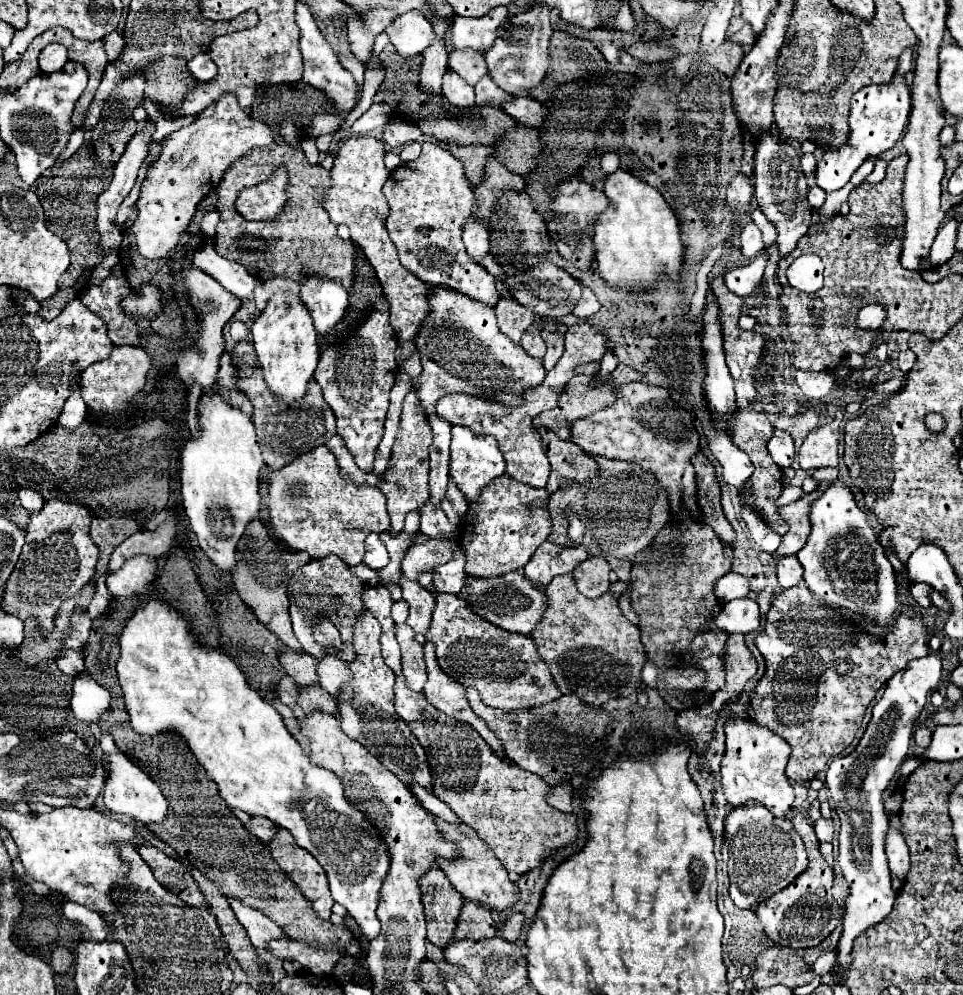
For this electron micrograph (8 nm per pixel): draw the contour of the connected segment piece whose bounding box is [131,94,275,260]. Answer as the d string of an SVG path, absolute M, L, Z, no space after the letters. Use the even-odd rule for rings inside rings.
M231 94L221 96L215 104L205 108L191 126L181 128L181 130L169 134L167 138L163 138L161 140L161 146L163 146L161 148L161 156L149 168L149 172L145 174L145 182L141 184L141 196L137 200L139 216L133 222L133 226L131 226L131 230L137 234L137 249L139 253L149 260L165 258L179 244L181 234L189 226L189 222L191 222L191 218L195 214L197 204L211 192L213 180L215 180L215 188L217 188L217 184L219 184L221 176L225 174L225 170L231 168L241 156L249 154L253 148L267 148L271 144L275 144L273 130L267 124L247 116L243 112L243 108L239 106L237 98L231 96Z

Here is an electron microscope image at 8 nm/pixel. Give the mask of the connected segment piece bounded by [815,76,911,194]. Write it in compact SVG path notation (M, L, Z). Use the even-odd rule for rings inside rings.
M895 76L891 84L883 84L883 86L873 84L873 86L861 88L857 92L857 96L853 96L853 100L851 100L849 140L839 150L825 152L823 158L817 162L817 170L815 170L817 186L821 186L827 194L831 194L849 182L851 174L863 164L865 158L877 156L877 154L893 148L909 124L907 122L909 108L911 108L911 92L905 84L905 78Z

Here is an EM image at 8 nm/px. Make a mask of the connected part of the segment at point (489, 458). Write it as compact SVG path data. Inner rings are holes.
M453 426L449 468L451 468L451 480L465 494L467 504L473 504L473 500L477 500L477 496L481 494L481 488L485 488L489 480L495 480L505 472L505 460L497 448L497 442L491 436L475 436L467 428Z

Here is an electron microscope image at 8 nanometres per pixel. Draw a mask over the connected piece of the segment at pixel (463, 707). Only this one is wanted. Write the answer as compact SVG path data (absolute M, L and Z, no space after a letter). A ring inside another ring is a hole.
M425 640L425 664L427 664L427 674L429 674L427 684L423 688L425 698L437 710L445 712L447 716L451 716L459 722L471 724L497 756L501 756L507 764L513 764L513 760L509 760L505 756L505 748L501 748L501 742L497 740L497 736L493 736L493 730L481 718L477 718L477 714L469 708L467 696L465 696L465 686L459 684L457 680L453 680L449 674L441 672L441 666L437 664L437 656L435 656L435 648L433 648L431 640Z

